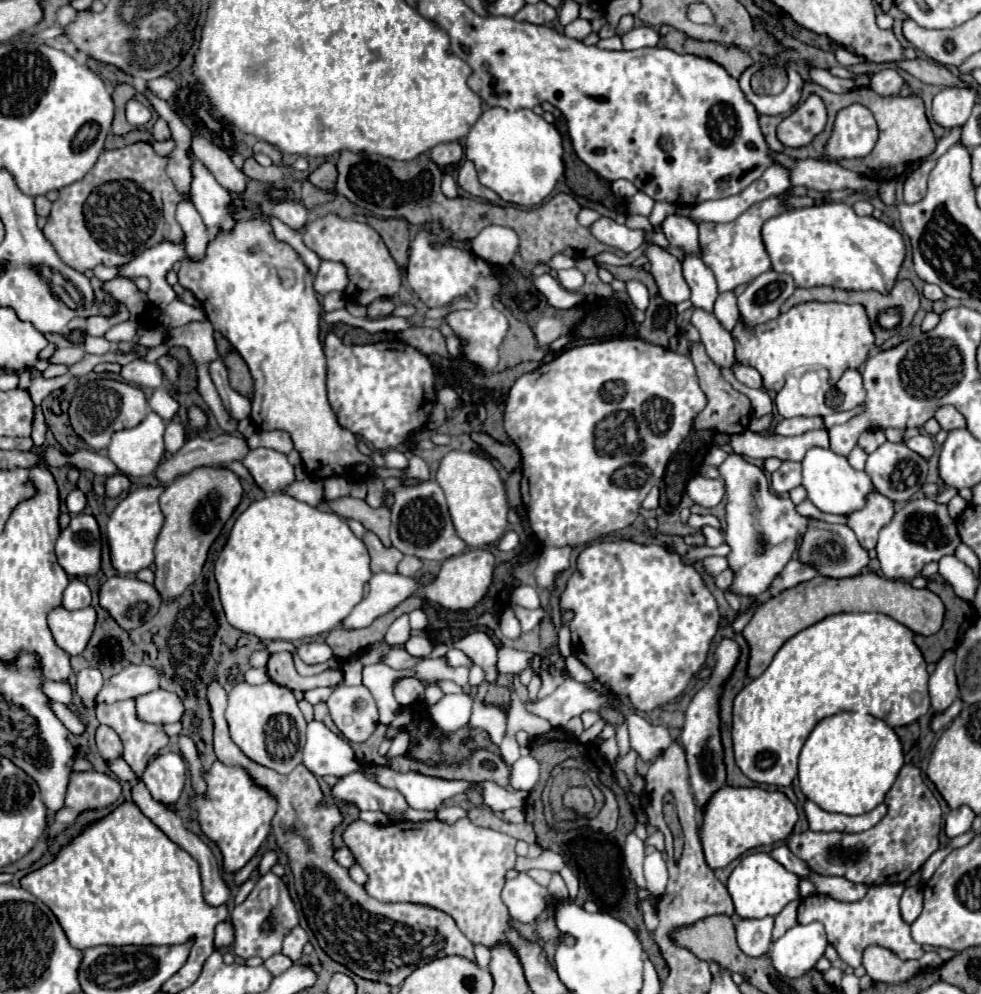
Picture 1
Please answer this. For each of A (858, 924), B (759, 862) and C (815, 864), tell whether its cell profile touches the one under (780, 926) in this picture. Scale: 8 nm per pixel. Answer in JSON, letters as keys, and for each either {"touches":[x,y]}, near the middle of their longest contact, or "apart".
{"A":{"touches":[797,911]},"B":{"touches":[785,905]},"C":"apart"}

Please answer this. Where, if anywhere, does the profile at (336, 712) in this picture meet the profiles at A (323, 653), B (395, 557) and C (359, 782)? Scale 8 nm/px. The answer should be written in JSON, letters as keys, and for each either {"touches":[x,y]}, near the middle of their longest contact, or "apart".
{"A":"apart","B":"apart","C":"apart"}

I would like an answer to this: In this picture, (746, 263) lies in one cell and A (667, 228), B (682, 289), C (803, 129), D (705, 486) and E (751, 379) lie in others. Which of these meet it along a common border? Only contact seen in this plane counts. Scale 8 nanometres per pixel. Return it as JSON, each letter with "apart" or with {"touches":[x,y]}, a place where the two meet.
{"A":{"touches":[698,238]},"B":"apart","C":"apart","D":"apart","E":"apart"}

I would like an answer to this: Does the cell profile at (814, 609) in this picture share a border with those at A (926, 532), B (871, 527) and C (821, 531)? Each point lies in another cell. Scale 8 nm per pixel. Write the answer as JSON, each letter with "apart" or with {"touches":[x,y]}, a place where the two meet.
{"A":{"touches":[893,578]},"B":"apart","C":{"touches":[841,577]}}

